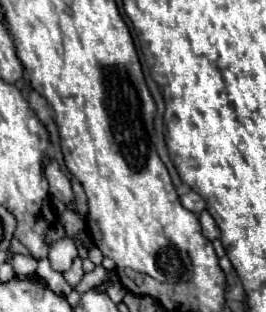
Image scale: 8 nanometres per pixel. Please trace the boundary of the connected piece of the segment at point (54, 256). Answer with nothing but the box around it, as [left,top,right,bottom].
[49,236,77,272]

